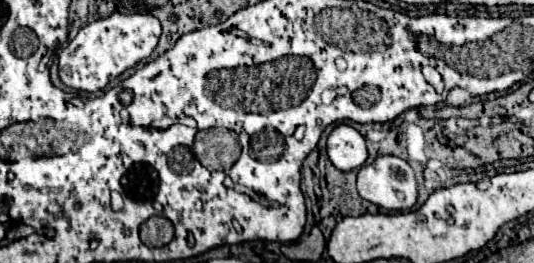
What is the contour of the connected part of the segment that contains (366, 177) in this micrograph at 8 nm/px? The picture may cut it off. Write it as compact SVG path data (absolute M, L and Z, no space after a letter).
M380 155L370 165L360 167L358 193L362 199L366 199L378 207L402 211L402 209L414 207L416 197L418 197L418 183L416 183L414 171L408 165L408 161L404 161L402 157L396 157L396 155Z

